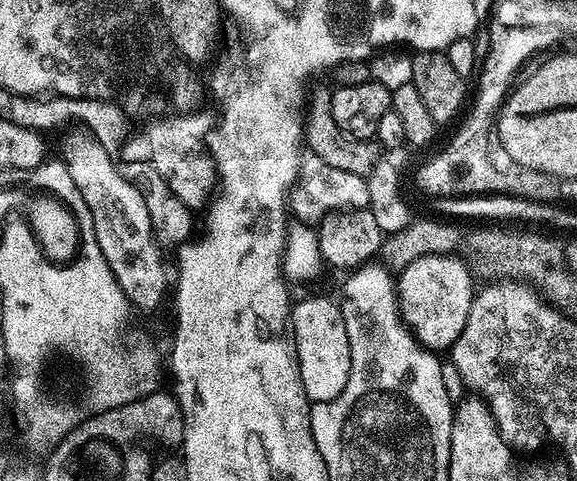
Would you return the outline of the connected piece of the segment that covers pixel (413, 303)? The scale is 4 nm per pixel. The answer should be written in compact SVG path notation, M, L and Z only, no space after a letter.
M454 255L416 257L416 261L401 268L396 286L403 322L414 332L415 339L422 346L438 353L453 347L456 337L460 337L468 321L470 306L476 294L474 279L458 257Z

